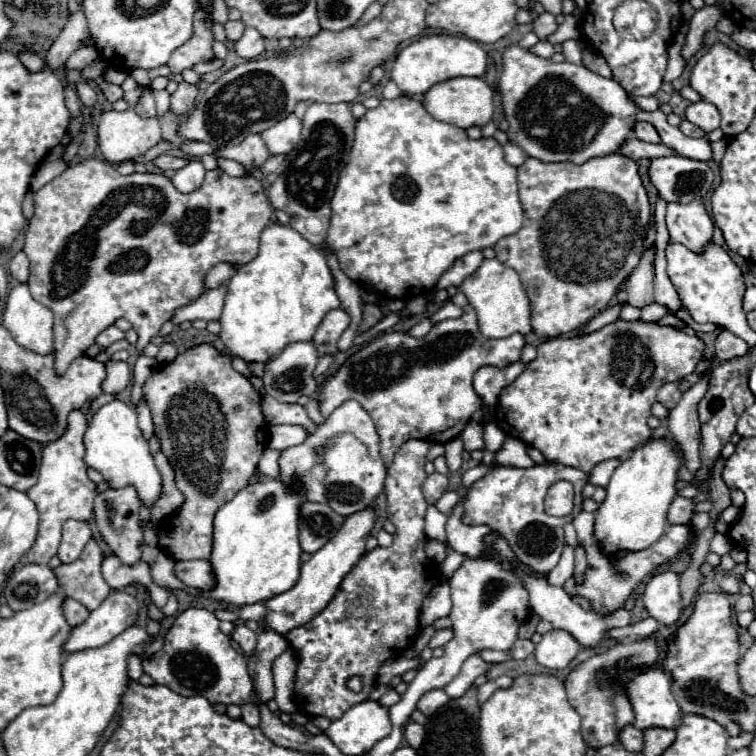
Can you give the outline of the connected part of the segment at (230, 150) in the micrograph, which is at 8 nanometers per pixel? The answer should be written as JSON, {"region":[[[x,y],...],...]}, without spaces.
{"region":[[[249,133],[239,145],[219,147],[215,153],[217,153],[217,157],[233,159],[233,161],[245,165],[249,173],[253,171],[253,167],[261,167],[267,161],[267,157],[271,155],[267,145],[261,139],[261,133]]]}

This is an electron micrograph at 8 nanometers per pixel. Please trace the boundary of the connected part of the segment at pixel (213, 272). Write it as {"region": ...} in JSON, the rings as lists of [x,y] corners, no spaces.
{"region":[[[219,263],[219,265],[215,265],[215,267],[211,267],[211,269],[207,271],[207,275],[205,275],[205,279],[203,279],[203,285],[205,285],[205,289],[217,289],[217,287],[221,287],[233,273],[235,273],[235,269],[231,269],[231,265]]]}

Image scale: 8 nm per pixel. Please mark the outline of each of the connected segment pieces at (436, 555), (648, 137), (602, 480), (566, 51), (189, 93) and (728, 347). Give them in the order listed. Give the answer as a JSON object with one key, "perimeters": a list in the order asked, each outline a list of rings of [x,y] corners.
{"perimeters":[[[[429,539],[427,541],[427,547],[425,547],[425,553],[429,559],[433,559],[435,563],[441,563],[445,557],[447,557],[447,545],[443,541],[437,541],[437,539]]],[[[639,121],[635,125],[635,137],[641,139],[641,141],[647,141],[647,143],[661,143],[659,139],[659,133],[655,131],[655,127],[647,121]]],[[[611,459],[611,461],[603,461],[599,465],[595,465],[595,469],[589,473],[589,483],[591,485],[597,485],[597,487],[605,487],[611,479],[611,473],[615,471],[615,467],[619,465],[617,459]]],[[[565,41],[563,43],[563,55],[569,63],[575,63],[575,65],[583,65],[581,61],[581,45],[577,41]]],[[[179,83],[177,91],[171,95],[171,107],[169,111],[173,115],[189,115],[195,109],[195,97],[197,97],[197,87],[189,83]]],[[[723,329],[717,335],[717,341],[715,341],[717,361],[727,361],[727,357],[739,357],[739,353],[747,353],[747,349],[749,349],[747,343],[727,329]]]]}

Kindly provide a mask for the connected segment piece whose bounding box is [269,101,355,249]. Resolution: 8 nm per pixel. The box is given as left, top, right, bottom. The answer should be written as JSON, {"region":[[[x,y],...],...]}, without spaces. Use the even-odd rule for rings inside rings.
{"region":[[[311,103],[303,115],[301,141],[289,155],[279,179],[269,189],[269,201],[275,209],[291,217],[291,227],[299,231],[315,247],[325,249],[325,237],[331,219],[331,197],[337,187],[337,177],[349,161],[349,151],[355,141],[355,119],[349,103]],[[317,221],[317,225],[313,225]]]}

